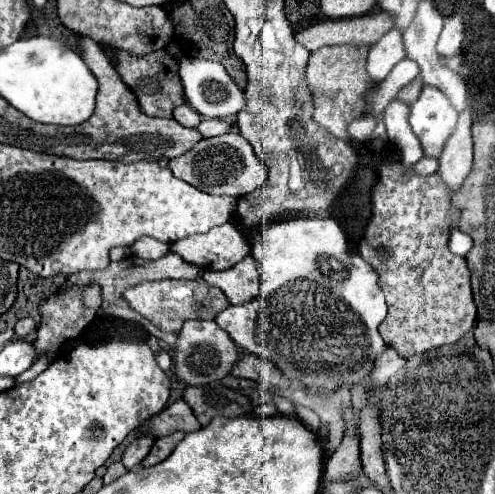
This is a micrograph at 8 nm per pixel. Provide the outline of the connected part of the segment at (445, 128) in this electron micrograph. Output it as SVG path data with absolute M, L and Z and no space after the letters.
M430 97L418 99L412 105L408 105L408 121L414 135L420 139L424 155L440 159L444 145L458 123L458 111L452 107L450 99L446 99L444 109L436 109L438 103L428 101Z

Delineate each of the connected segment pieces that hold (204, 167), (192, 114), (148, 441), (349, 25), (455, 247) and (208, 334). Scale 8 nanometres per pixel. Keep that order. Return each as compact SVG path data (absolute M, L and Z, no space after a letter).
M232 132L216 136L214 139L202 139L184 155L170 159L168 167L178 179L212 195L242 197L246 193L252 193L266 181L266 165L256 157L252 145L242 135Z
M180 105L174 109L174 119L184 125L184 127L196 127L198 121L200 121L200 115L190 107L190 105Z
M138 437L136 441L132 441L132 443L126 447L124 455L122 455L122 465L124 465L128 471L134 469L136 465L140 465L142 459L148 455L152 443L154 443L152 437Z
M382 11L352 19L326 19L296 33L294 39L308 51L316 51L324 45L374 45L390 29L392 19Z
M452 229L450 241L448 241L448 249L450 249L454 255L464 257L464 255L472 249L472 237L466 235L466 233L462 233L460 229Z
M186 321L182 331L178 333L174 357L178 379L188 385L208 385L230 373L230 367L238 361L238 347L232 337L214 321Z

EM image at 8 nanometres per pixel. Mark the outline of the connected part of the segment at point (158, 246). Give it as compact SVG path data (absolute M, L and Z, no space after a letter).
M142 237L132 245L132 253L142 259L160 259L166 253L170 253L170 245L156 241L152 237Z

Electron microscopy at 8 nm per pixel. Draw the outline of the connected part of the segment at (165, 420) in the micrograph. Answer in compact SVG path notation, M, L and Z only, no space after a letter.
M182 399L170 403L166 409L162 409L152 419L144 421L140 427L142 435L152 435L152 437L164 437L174 431L188 433L188 431L196 431L196 429L200 429L200 423L194 417L188 403L184 403Z

